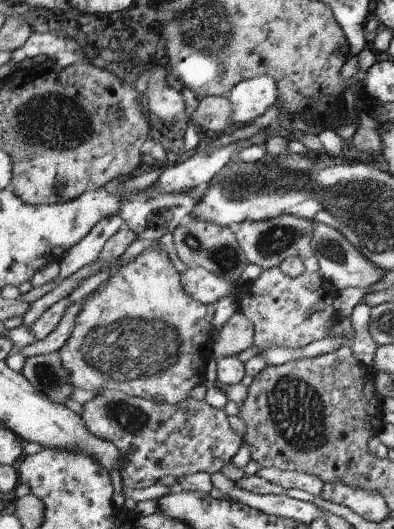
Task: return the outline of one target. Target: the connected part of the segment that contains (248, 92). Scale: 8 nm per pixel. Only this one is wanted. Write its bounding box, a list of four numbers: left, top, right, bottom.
[227,75,277,127]

